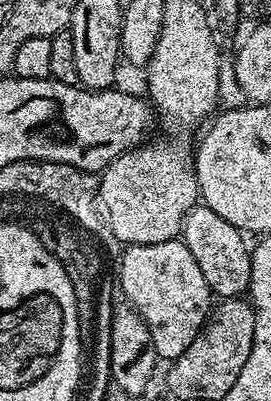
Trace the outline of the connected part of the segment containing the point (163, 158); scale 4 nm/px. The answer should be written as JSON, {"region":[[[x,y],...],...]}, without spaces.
{"region":[[[161,140],[158,144],[142,143],[140,146],[123,153],[113,160],[99,176],[97,199],[100,203],[105,224],[111,226],[118,245],[154,244],[178,239],[184,218],[199,200],[197,171],[193,168],[191,148],[185,144],[176,144],[173,140]]]}

